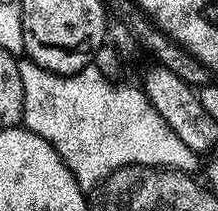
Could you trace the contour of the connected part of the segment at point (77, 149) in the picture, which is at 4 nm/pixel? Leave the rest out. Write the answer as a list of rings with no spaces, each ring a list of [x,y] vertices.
[[[29,59],[19,60],[18,70],[24,87],[22,125],[40,135],[60,155],[60,159],[78,180],[84,191],[93,191],[118,169],[129,165],[153,165],[163,169],[177,169],[180,173],[197,174],[199,154],[180,140],[180,135],[164,123],[160,111],[146,98],[145,88],[109,81],[93,63],[78,73],[53,73]]]

